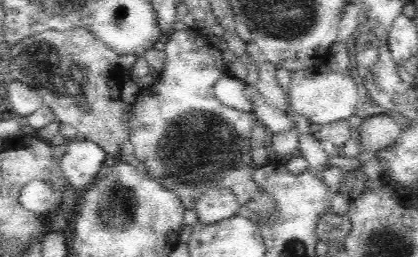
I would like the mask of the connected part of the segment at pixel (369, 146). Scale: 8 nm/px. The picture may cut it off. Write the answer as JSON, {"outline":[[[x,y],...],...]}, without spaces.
{"outline":[[[378,114],[365,118],[358,127],[360,153],[357,158],[363,163],[398,140],[401,125],[393,117]]]}

